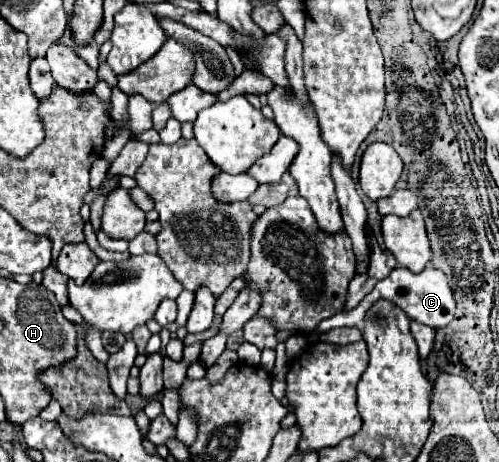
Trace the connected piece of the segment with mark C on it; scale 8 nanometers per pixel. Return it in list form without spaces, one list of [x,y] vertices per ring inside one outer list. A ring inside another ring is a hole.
[[[394,267],[394,269],[390,271],[390,275],[388,275],[386,279],[382,279],[382,281],[378,281],[376,287],[372,289],[372,293],[366,295],[354,309],[342,311],[342,313],[338,313],[338,315],[322,321],[322,323],[318,325],[318,329],[314,329],[312,335],[322,335],[322,333],[326,333],[326,331],[330,331],[330,329],[334,329],[334,327],[346,327],[346,325],[356,325],[356,327],[358,327],[358,323],[364,319],[366,309],[370,309],[370,305],[372,305],[374,301],[378,301],[378,299],[388,299],[388,301],[392,301],[392,303],[398,305],[408,317],[412,317],[412,319],[416,319],[418,323],[424,323],[424,325],[428,325],[428,327],[434,327],[434,329],[448,325],[448,323],[452,321],[452,317],[454,317],[454,307],[456,307],[454,297],[452,297],[452,289],[450,289],[450,285],[448,285],[448,279],[446,279],[446,275],[444,275],[440,269],[426,267],[426,269],[420,271],[420,273],[412,273],[410,269]]]

